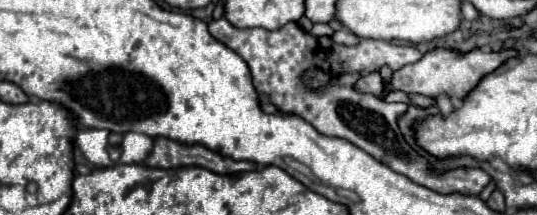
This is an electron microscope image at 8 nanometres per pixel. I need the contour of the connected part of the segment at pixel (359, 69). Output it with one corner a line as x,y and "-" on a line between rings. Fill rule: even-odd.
217,19
217,21
209,23
209,33
217,41
225,43
229,49
233,49
237,55
241,55
245,59
245,63
249,65
249,71
251,71
253,87
263,97
267,97
271,103
275,103
281,111
291,111
291,113
303,117
319,133
329,135
329,137
339,137
339,139
345,139
345,141
353,143
355,147
359,147
365,153
369,153
371,157
375,157
379,163
391,167
393,171
397,171
397,173
409,177
411,181
415,181
415,183
419,183
427,189
433,189
437,193
455,193
457,191
457,193
465,193
465,195
479,195
483,191
483,187
489,183
489,175
479,167
475,167
475,169
473,167
457,167
457,169
451,169
451,171
437,173
431,167
429,159
421,159
421,155
417,155
417,149
411,147
401,135
397,119
407,111
407,105
403,105
403,103
385,103
385,101
377,99
375,95
365,95
365,93
359,93
359,91
353,89
353,83
361,75
367,75
367,73
379,69
381,65
389,65
393,71
397,71
397,69
401,69
409,63
419,61
421,51
417,47
413,47
413,45
395,45
395,43
389,43
389,41
373,41
373,39
361,39
357,45
345,47
345,45
333,43
329,37
313,37
313,35
305,33
297,23
287,23
285,27
281,27
277,31
267,31
267,29
237,29
227,19
-
309,67
317,67
317,69
323,69
325,73
333,75
333,83
327,89
307,87
299,77

